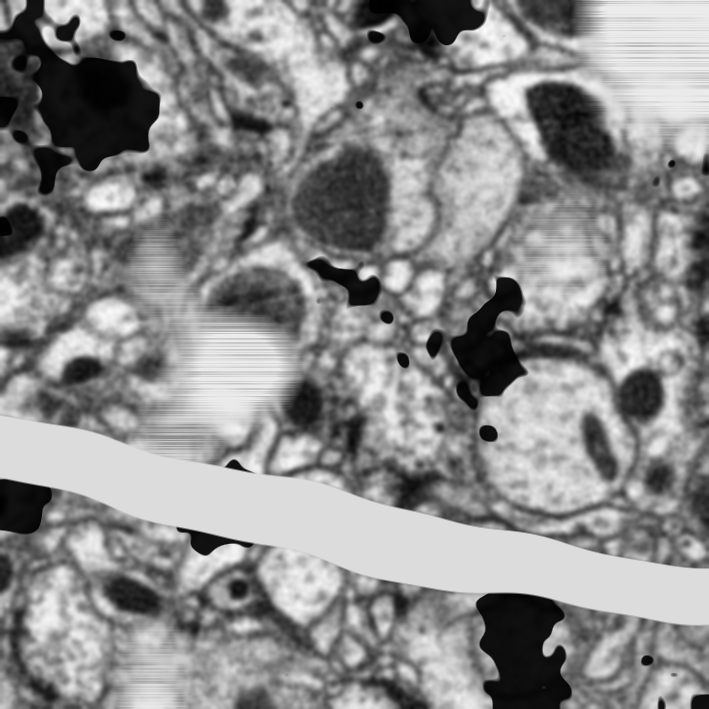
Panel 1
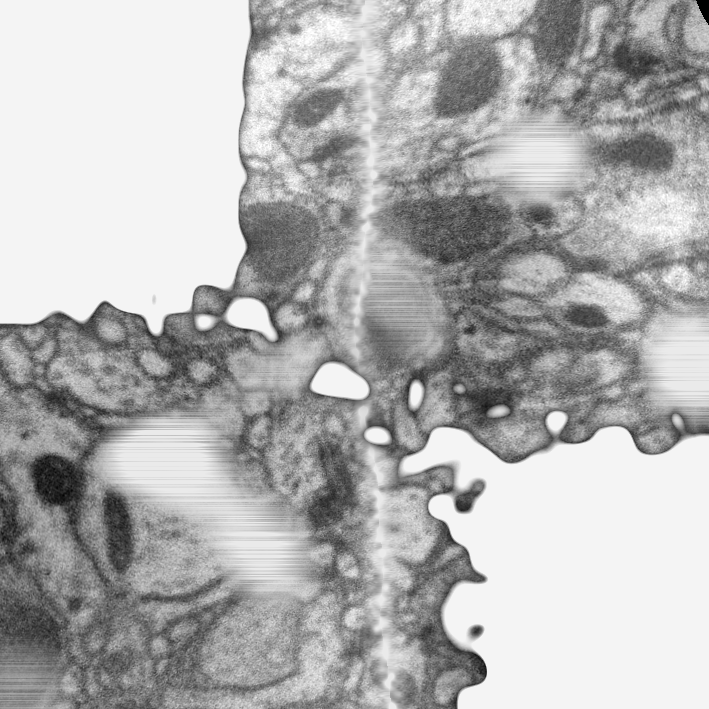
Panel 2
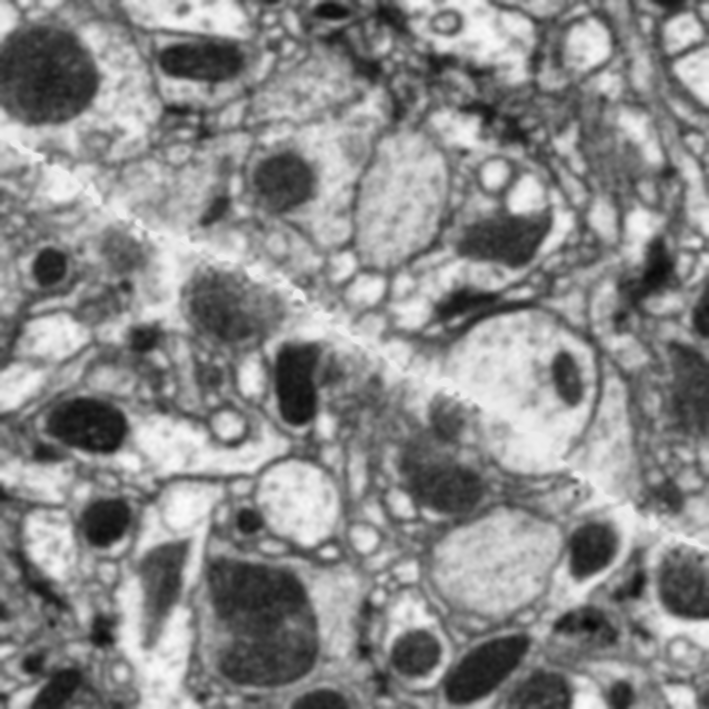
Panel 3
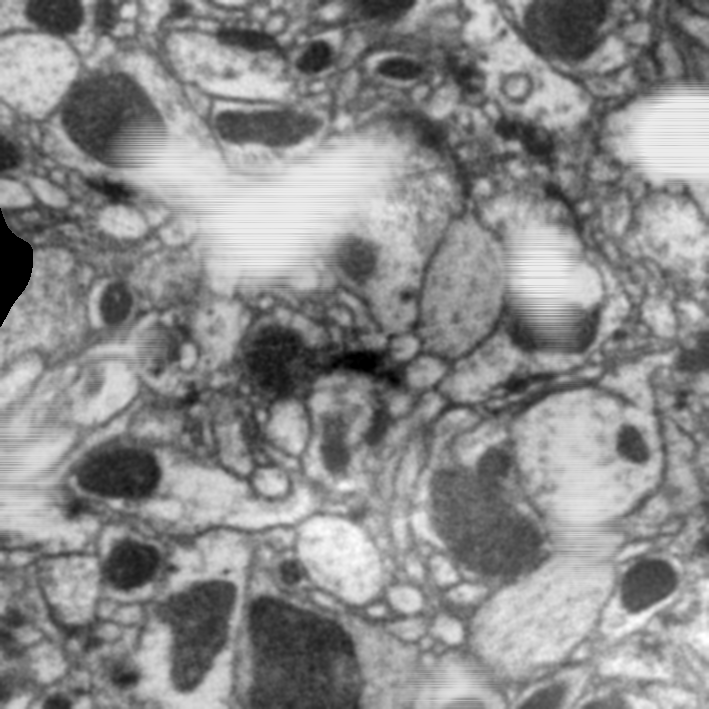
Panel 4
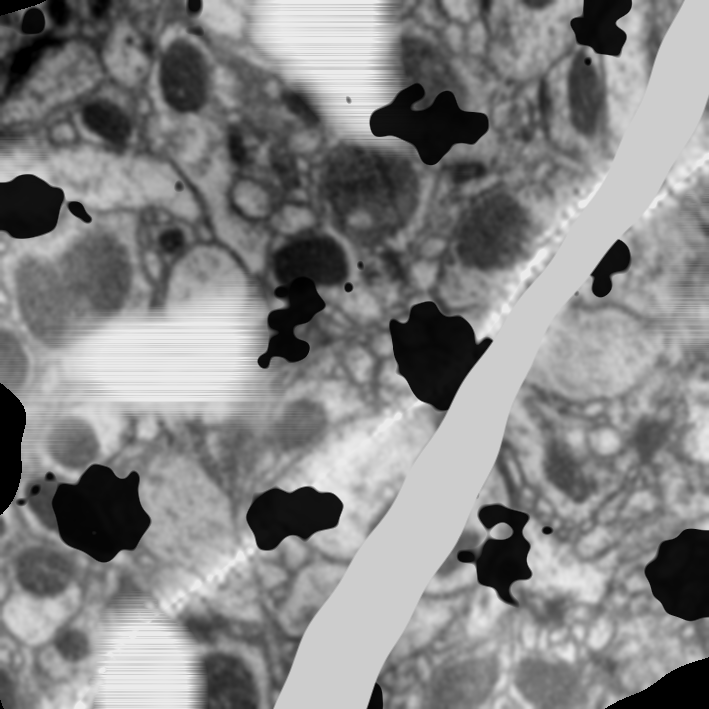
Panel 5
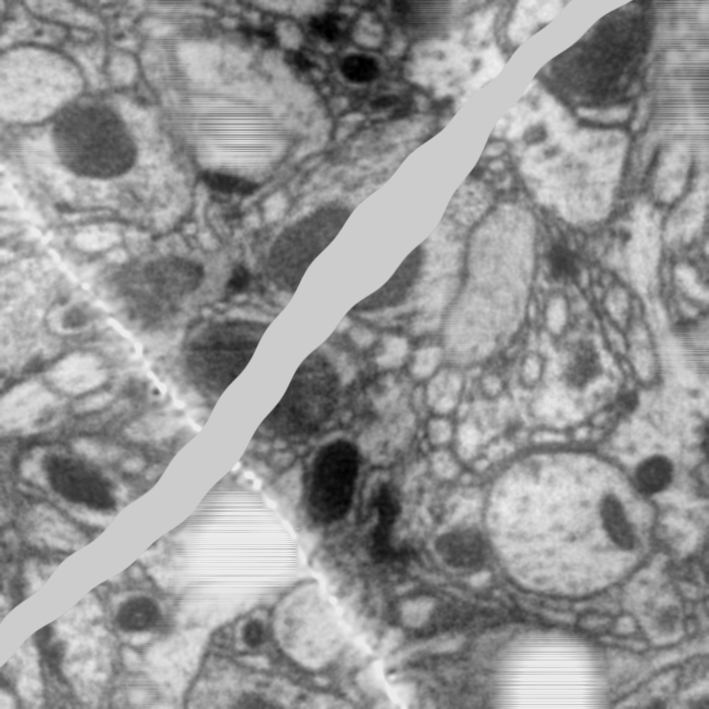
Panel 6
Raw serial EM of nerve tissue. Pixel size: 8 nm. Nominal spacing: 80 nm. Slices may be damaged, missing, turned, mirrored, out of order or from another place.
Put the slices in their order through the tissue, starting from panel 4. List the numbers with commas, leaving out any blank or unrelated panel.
4, 3, 5, 6, 2, 1

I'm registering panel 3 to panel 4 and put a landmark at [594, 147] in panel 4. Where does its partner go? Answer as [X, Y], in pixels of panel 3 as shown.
[536, 66]

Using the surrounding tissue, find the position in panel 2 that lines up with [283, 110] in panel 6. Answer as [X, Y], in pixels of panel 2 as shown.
[267, 108]

